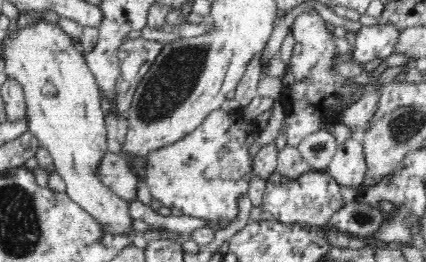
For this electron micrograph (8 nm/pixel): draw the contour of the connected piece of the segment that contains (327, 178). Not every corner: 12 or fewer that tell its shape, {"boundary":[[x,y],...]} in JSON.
{"boundary":[[326,170],[275,171],[261,207],[281,224],[323,227],[346,203]]}

